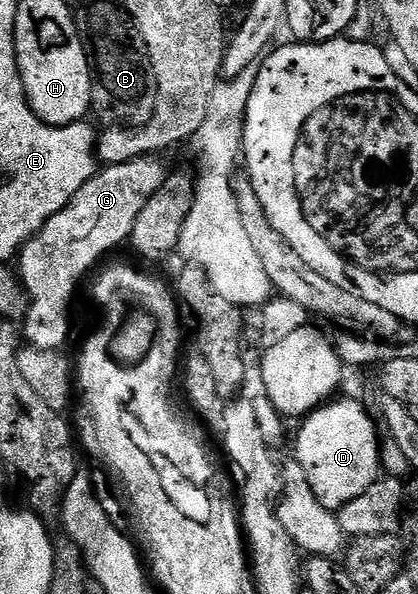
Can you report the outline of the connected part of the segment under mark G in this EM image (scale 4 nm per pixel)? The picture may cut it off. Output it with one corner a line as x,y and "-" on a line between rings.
139,157
128,161
127,163
111,163
103,166
84,186
76,193
76,197
72,197
72,201
64,209
60,209
60,213
56,213
50,218
44,226
42,226
35,235
28,239
23,245
20,254
17,256
16,266
17,274
20,276
22,290
25,298
28,300
26,311
26,339
25,342
31,347
38,347
41,351
58,351
66,343
66,338
70,335
70,302
74,299
74,290
78,287
78,282
86,275
86,270
97,261
101,255
109,253
113,247
118,247
121,243
125,244
129,240
132,229
136,225
136,217
140,217
140,209
144,209
144,205
148,205
148,197
152,197
152,193
156,193
156,189
160,189
160,185
165,181
168,174
167,168
164,169
157,163
154,157

